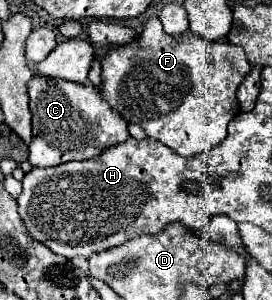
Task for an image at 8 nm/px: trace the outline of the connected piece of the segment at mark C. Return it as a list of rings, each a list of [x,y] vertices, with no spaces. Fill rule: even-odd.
[[[33,76],[27,82],[29,108],[33,114],[33,140],[29,144],[29,162],[33,166],[59,166],[69,160],[89,160],[105,148],[129,138],[127,122],[103,98],[97,86],[67,82],[61,78]]]

